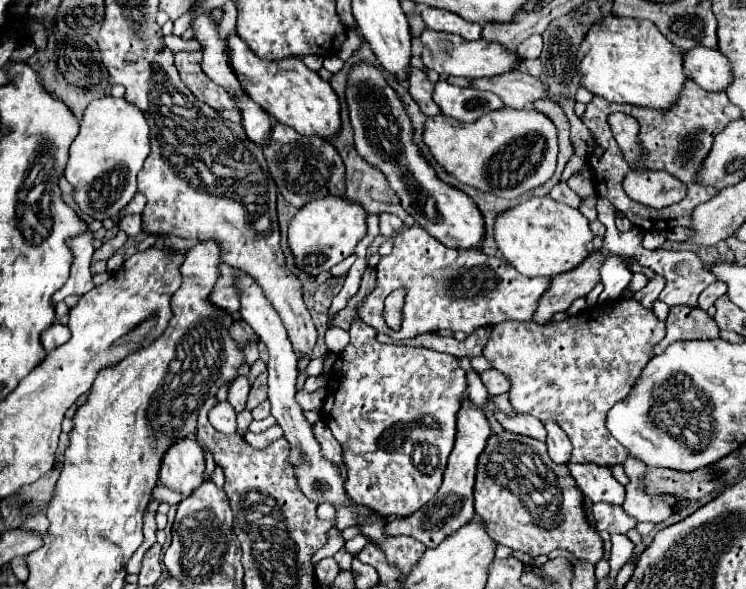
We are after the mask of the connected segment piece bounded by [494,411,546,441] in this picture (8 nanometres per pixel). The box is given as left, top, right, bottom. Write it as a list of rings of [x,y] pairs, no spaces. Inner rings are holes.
[[[496,411],[494,417],[506,431],[520,433],[520,435],[530,435],[534,439],[546,441],[544,425],[538,419],[532,419],[530,415],[504,415],[502,411]]]

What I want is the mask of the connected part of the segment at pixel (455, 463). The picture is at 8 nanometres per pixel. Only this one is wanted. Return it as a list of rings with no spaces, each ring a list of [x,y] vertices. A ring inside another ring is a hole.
[[[462,399],[462,407],[458,411],[458,435],[454,441],[452,455],[448,457],[448,467],[444,471],[444,481],[442,487],[438,489],[436,497],[428,501],[422,509],[416,513],[404,517],[404,519],[394,519],[392,523],[386,525],[388,535],[410,535],[418,541],[422,541],[426,547],[436,547],[442,543],[448,535],[458,531],[462,525],[466,525],[472,515],[474,515],[474,499],[472,499],[472,489],[474,489],[474,475],[476,475],[476,461],[480,453],[486,447],[488,437],[492,435],[488,417],[484,411],[474,405],[470,399]]]

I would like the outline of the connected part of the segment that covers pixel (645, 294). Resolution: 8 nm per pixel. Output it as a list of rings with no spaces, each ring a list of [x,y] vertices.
[[[656,275],[642,291],[634,293],[634,299],[640,301],[642,307],[648,307],[652,311],[652,303],[658,299],[658,295],[660,295],[662,289],[664,289],[664,279],[662,279],[662,275]]]

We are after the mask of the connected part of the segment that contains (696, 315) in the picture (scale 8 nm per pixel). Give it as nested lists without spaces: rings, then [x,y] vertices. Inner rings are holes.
[[[672,307],[666,321],[666,337],[652,349],[652,357],[662,355],[664,349],[676,341],[716,339],[718,331],[716,321],[704,309]]]

